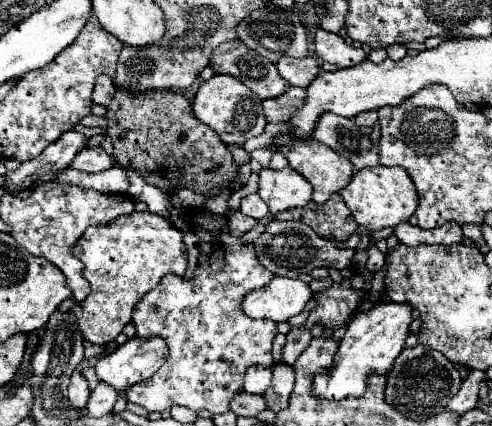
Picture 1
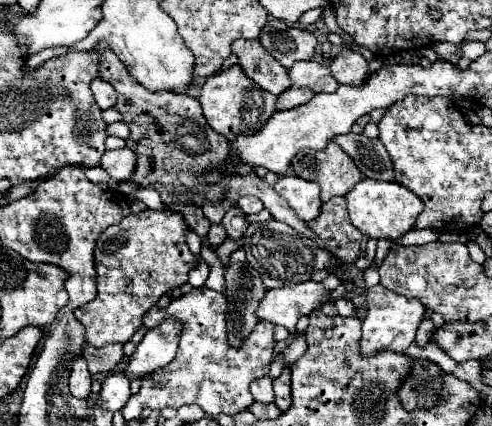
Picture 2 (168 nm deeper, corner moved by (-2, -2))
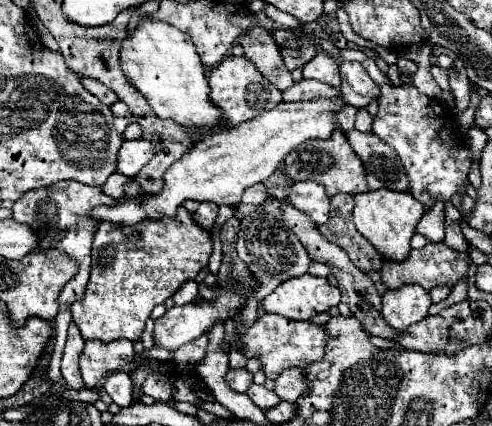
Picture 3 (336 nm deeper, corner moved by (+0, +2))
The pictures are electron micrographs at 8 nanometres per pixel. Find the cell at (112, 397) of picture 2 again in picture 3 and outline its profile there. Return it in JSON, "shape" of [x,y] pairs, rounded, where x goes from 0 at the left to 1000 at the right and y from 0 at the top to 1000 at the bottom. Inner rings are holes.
{"shape":[[[232,876],[228,885],[220,885],[220,894],[211,899],[215,923],[228,932],[228,941],[244,955],[260,955],[268,951],[268,927],[272,927],[272,899],[264,890],[260,876]]]}

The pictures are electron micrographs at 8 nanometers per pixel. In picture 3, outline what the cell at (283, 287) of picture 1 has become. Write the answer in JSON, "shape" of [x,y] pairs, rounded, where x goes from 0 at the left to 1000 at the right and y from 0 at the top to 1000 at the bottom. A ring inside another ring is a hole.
{"shape":[[[618,641],[569,664],[541,702],[537,730],[577,739],[598,754],[626,754],[642,735],[659,735],[691,711],[687,674],[663,655]]]}

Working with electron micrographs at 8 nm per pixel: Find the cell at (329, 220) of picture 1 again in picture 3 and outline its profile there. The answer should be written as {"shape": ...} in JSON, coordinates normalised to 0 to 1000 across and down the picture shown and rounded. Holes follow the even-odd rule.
{"shape":[[[691,453],[675,462],[675,491],[671,491],[671,519],[650,528],[646,542],[679,575],[695,580],[711,613],[740,641],[752,636],[772,636],[776,627],[776,603],[768,589],[740,561],[715,519],[715,486],[720,467],[707,453]]]}

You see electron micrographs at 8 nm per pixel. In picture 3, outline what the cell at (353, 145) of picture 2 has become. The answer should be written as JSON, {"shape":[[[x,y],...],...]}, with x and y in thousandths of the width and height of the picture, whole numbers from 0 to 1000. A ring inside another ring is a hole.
{"shape":[[[707,308],[703,322],[744,392],[748,434],[756,448],[764,444],[829,448],[833,444],[821,387],[813,383],[805,354],[789,345],[768,317]]]}

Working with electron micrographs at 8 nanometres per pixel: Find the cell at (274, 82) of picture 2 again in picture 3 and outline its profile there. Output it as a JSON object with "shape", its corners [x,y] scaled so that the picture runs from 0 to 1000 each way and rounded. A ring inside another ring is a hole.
{"shape":[[[512,63],[504,77],[496,77],[488,87],[488,106],[496,110],[496,129],[569,214],[598,200],[593,176],[581,162],[573,129],[569,129],[569,115],[565,115],[549,73],[541,73],[537,63]]]}

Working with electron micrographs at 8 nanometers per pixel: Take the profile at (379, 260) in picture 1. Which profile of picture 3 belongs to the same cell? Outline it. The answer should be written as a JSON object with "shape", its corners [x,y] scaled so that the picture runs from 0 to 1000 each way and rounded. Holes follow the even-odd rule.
{"shape":[[[825,669],[776,692],[776,744],[805,777],[825,777],[837,758],[870,744],[874,688],[854,669]]]}

